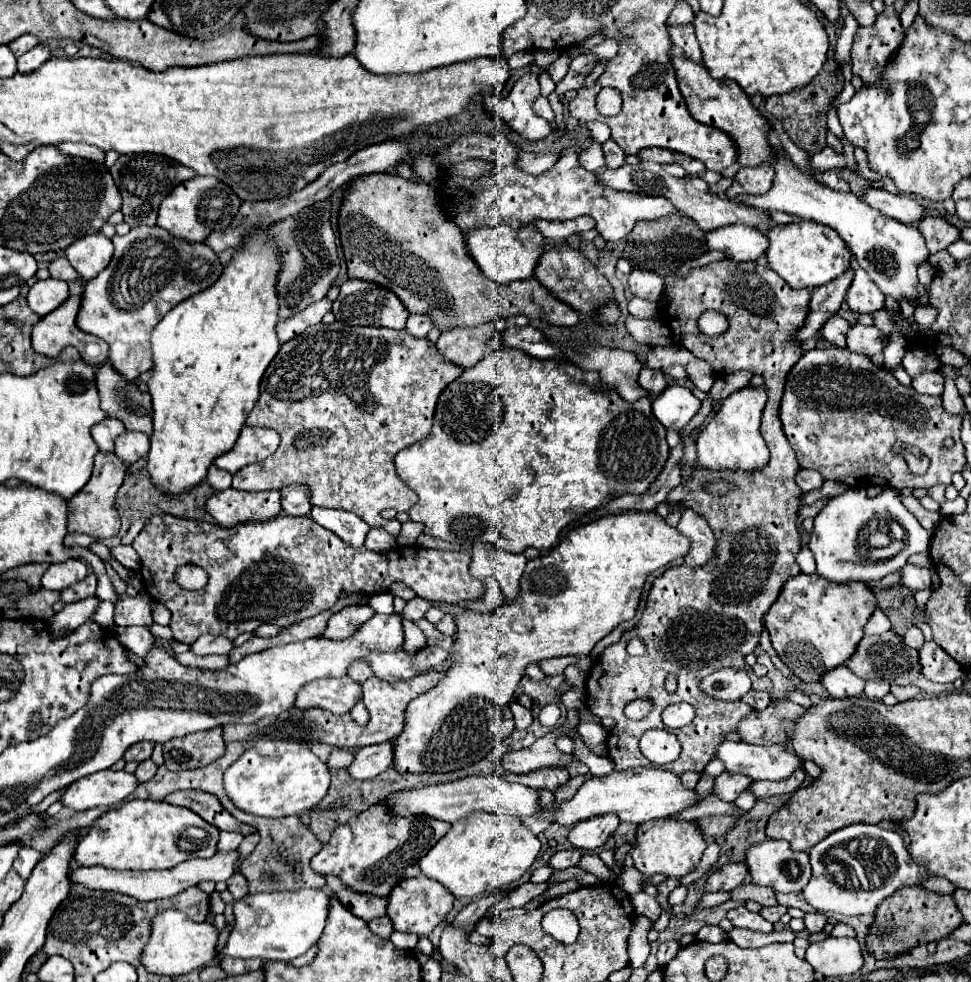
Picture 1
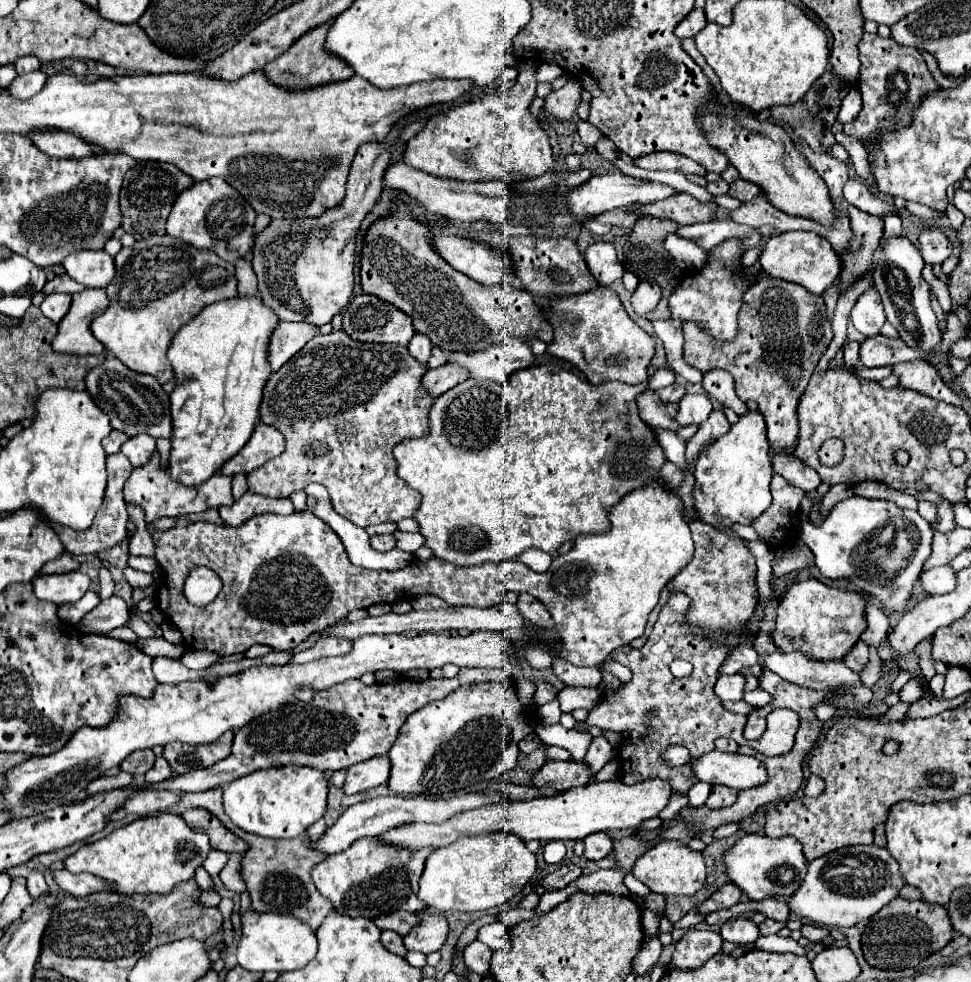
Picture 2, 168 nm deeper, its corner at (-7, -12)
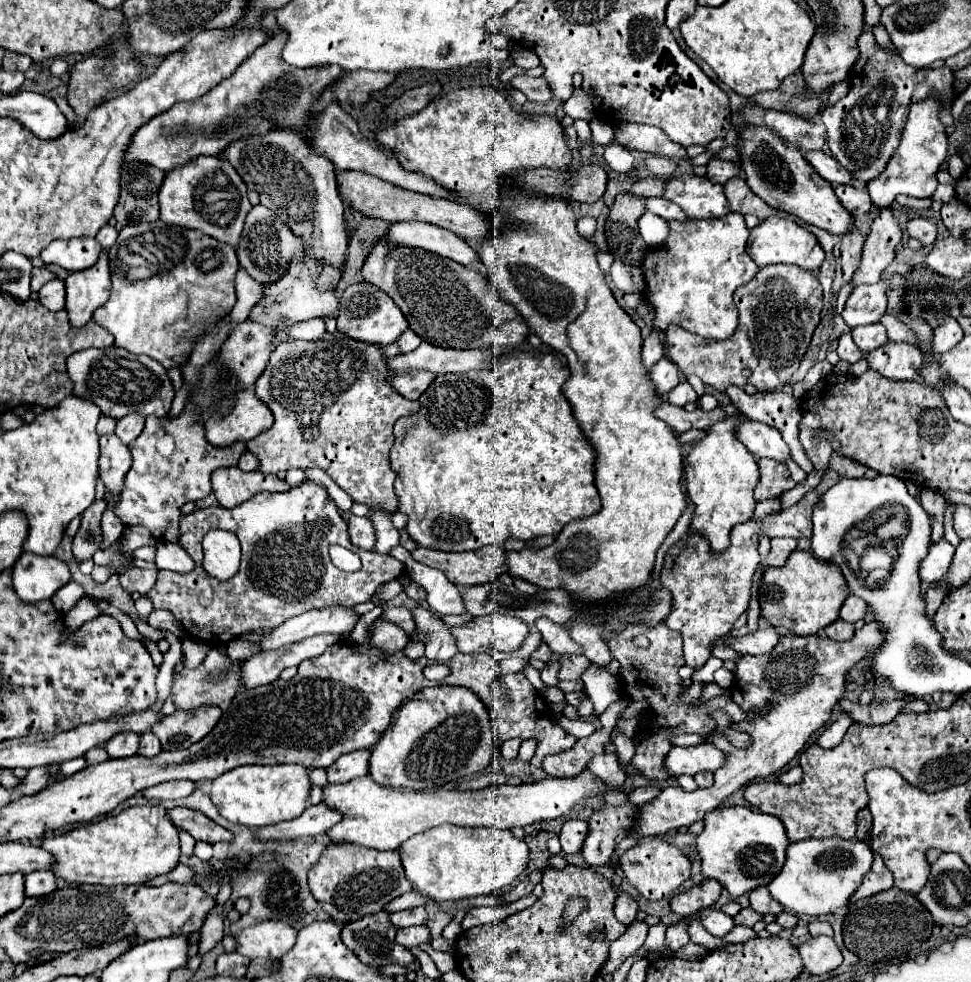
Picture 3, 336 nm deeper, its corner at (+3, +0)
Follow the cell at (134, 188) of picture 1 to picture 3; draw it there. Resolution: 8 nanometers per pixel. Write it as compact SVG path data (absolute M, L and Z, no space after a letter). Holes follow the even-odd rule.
M125 161L121 165L121 195L115 207L115 219L121 225L145 223L159 219L157 193L165 179L165 171L143 163Z

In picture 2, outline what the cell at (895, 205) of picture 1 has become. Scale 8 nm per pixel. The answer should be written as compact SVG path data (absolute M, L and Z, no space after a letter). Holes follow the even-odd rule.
M849 179L847 183L845 183L845 187L843 187L843 197L851 203L851 205L855 205L855 207L859 207L861 211L865 211L865 213L869 213L869 215L875 215L875 217L881 217L883 219L883 215L887 215L887 213L899 213L893 205L889 205L889 203L885 203L881 197L877 197L865 183L861 183L861 181L857 181L857 179Z

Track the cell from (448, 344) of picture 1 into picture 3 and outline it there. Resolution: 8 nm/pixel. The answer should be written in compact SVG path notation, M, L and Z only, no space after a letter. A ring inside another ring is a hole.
M405 371L395 375L393 387L407 399L419 399L421 393L431 385L431 381L435 379L433 371Z

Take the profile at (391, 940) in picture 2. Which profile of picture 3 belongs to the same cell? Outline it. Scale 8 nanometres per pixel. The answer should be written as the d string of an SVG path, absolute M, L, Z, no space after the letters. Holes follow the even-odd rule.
M379 911L359 921L345 923L341 931L341 939L353 953L359 955L363 963L369 965L409 965L413 963L413 955L395 941L395 927L389 921L389 913Z

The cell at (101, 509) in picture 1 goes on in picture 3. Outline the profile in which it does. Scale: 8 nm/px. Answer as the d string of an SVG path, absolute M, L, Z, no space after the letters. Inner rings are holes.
M115 435L101 437L99 449L101 449L99 477L101 477L101 481L105 481L107 491L113 493L113 497L115 497L115 501L113 501L113 511L115 511L119 505L119 499L121 499L123 479L131 467L131 455L129 455L127 445L123 445Z

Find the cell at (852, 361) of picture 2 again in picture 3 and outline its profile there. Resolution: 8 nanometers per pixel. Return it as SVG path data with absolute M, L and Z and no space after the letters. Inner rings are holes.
M845 333L845 335L839 337L837 353L839 353L841 359L845 359L845 361L849 361L849 363L857 363L857 361L863 357L863 353L859 351L859 347L857 347L857 345L853 343L853 339L851 339L851 333Z

